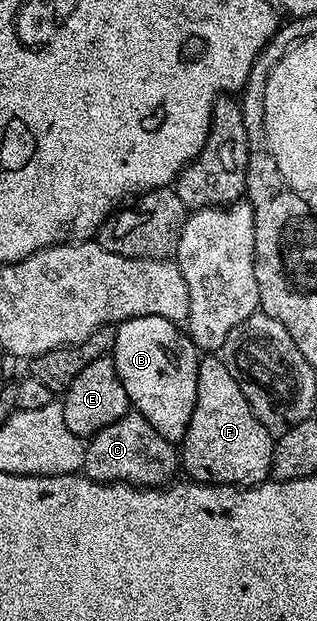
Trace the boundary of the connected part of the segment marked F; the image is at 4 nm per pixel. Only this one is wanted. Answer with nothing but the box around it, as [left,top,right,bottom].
[179,355,273,485]

